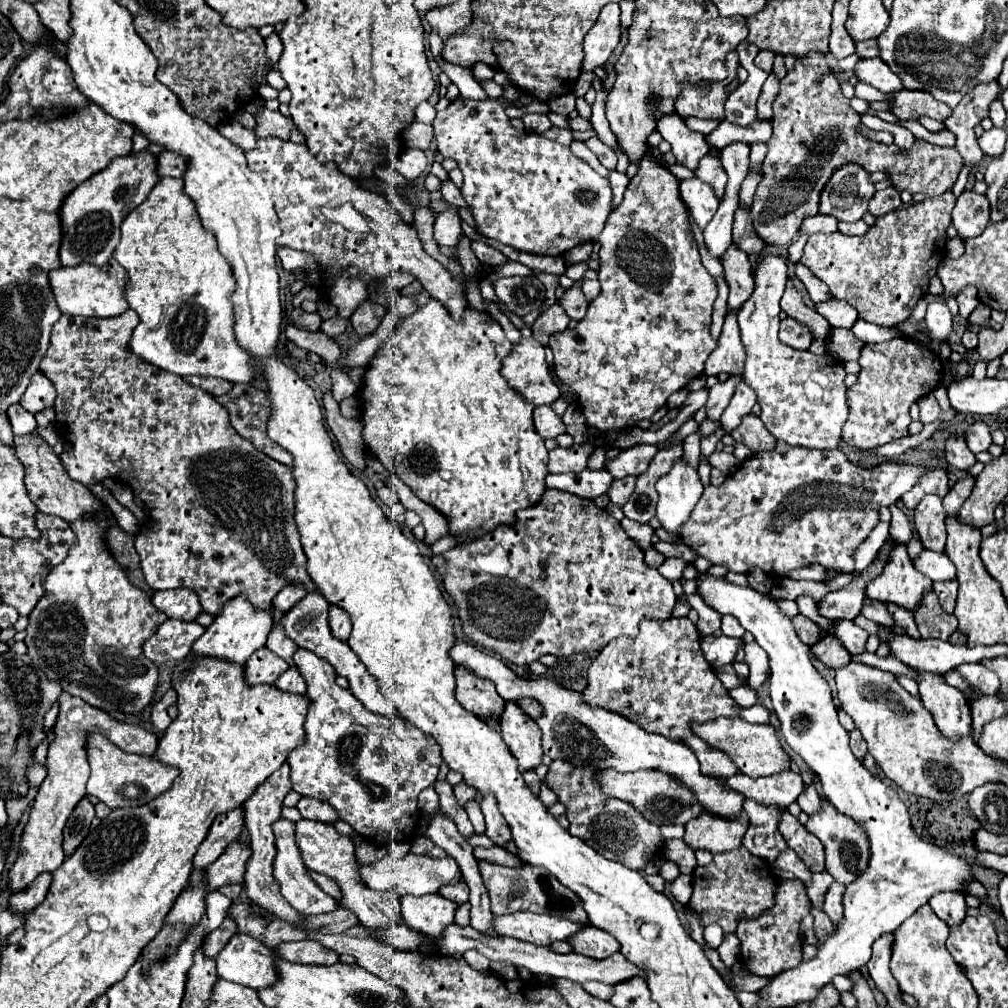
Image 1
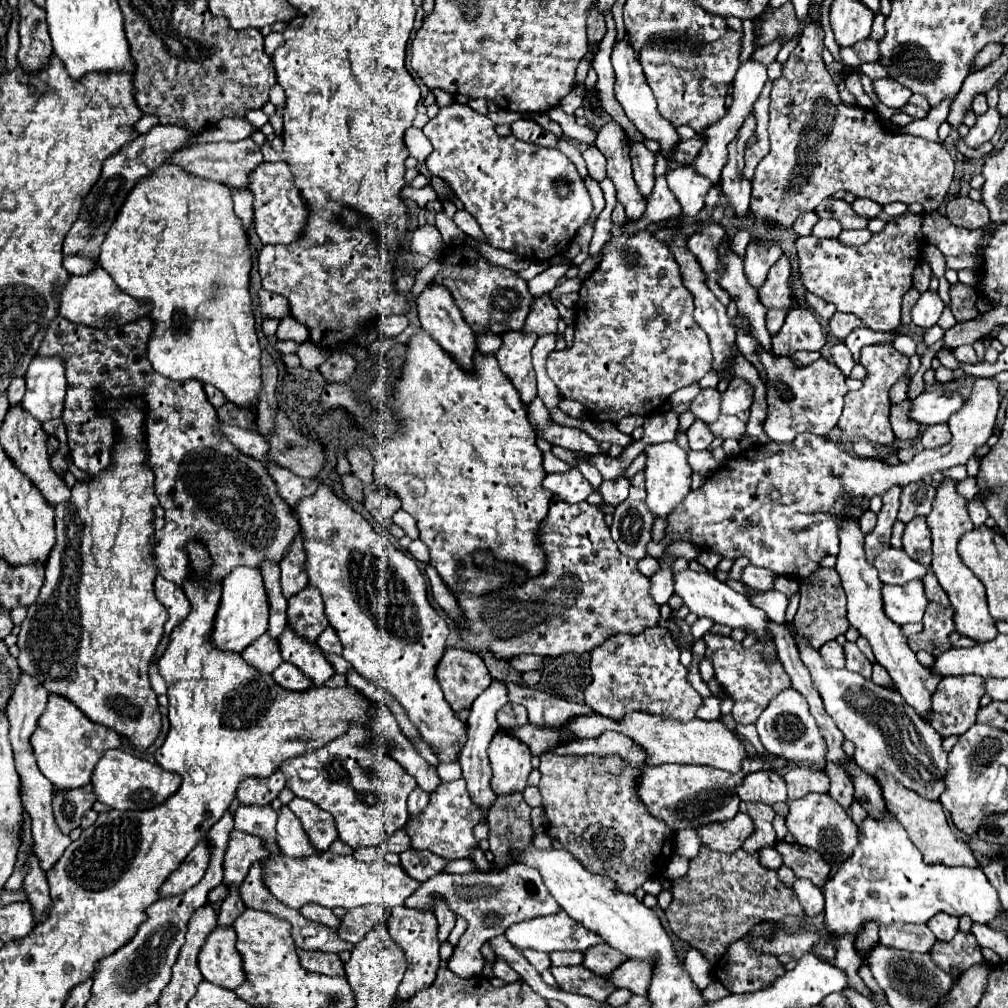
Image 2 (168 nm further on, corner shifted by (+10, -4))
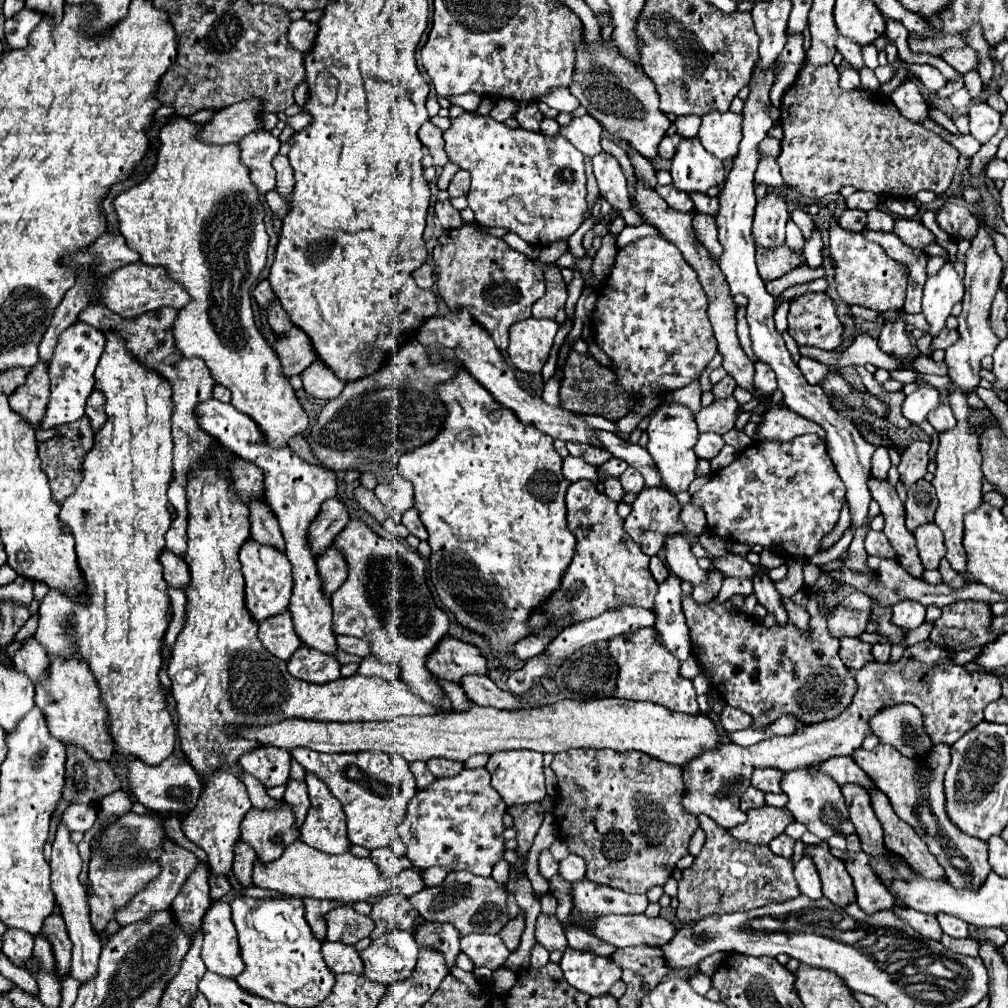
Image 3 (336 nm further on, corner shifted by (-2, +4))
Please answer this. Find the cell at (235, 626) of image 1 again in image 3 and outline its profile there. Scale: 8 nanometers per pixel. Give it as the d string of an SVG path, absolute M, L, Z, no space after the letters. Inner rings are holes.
M249 540L239 550L239 562L245 578L245 606L251 614L251 618L259 624L261 620L269 616L277 616L287 610L293 578L291 578L291 564L287 556L275 548L265 548L263 544Z

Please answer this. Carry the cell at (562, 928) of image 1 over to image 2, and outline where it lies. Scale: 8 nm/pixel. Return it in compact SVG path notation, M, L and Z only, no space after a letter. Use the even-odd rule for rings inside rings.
M559 910L557 914L551 914L551 916L539 916L533 920L525 920L521 924L513 924L513 928L509 928L505 932L505 936L517 950L533 948L533 950L541 950L541 952L555 952L555 950L579 950L579 952L583 952L591 946L605 944L605 940L597 932L587 930L581 922L569 918L567 912L563 912L563 910Z

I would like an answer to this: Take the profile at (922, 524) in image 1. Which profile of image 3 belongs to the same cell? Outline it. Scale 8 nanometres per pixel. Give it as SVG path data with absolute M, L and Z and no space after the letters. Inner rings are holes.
M933 522L923 524L913 534L917 540L917 550L923 568L939 568L939 562L945 556L945 544L943 544L943 532L937 528L937 524Z

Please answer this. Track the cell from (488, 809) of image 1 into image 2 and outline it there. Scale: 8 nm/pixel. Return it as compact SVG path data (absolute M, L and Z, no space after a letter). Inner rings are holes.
M491 682L491 686L481 696L477 696L477 700L471 706L471 716L467 720L467 736L469 738L467 738L467 744L463 746L461 754L459 754L459 764L463 768L463 778L467 780L467 790L469 790L471 798L473 798L473 802L483 812L487 812L489 804L493 804L493 800L497 798L497 796L493 796L493 790L489 788L491 768L489 768L489 758L487 758L487 746L489 746L489 740L495 736L495 732L499 728L499 724L495 720L495 714L507 702L509 702L507 688L505 688L505 684L499 684L499 682Z

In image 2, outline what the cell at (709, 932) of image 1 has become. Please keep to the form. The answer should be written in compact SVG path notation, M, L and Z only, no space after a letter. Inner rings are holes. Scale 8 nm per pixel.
M691 948L687 952L685 958L685 970L687 974L693 978L693 982L697 982L699 990L705 990L709 986L709 982L713 980L713 972L711 972L711 964L701 956L701 952L697 952L695 948Z

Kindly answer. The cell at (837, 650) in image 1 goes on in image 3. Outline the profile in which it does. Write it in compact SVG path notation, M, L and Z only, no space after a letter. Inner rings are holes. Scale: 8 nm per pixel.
M839 638L841 642L841 650L839 656L843 660L843 664L851 670L859 670L865 662L873 660L871 656L871 644L861 642L859 638Z

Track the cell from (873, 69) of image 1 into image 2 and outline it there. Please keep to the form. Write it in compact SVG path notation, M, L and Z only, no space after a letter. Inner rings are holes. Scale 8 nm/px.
M891 78L873 80L873 86L875 86L875 92L877 92L879 100L881 100L885 106L893 108L893 110L901 110L901 108L909 102L909 98L911 98L911 94L913 94L909 88L897 84L897 82L891 80Z

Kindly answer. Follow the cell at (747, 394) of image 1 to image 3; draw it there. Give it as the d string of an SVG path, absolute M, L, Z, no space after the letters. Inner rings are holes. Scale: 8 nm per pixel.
M761 362L755 364L755 376L753 376L753 382L755 382L755 390L761 392L761 394L773 394L775 388L777 388L775 372L773 372L767 364L761 364Z

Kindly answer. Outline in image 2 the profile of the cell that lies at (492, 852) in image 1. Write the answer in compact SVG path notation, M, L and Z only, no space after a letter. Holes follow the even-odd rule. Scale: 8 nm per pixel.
M405 850L401 854L401 868L411 876L415 882L423 884L429 880L433 874L439 874L439 870L447 864L447 860L437 860L431 852L413 852Z

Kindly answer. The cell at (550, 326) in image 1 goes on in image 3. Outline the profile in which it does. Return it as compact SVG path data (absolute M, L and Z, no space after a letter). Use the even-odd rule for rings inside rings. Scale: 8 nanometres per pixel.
M547 270L545 272L545 284L547 292L543 298L539 298L533 304L533 318L549 318L555 320L557 312L565 306L567 300L567 284L559 270Z

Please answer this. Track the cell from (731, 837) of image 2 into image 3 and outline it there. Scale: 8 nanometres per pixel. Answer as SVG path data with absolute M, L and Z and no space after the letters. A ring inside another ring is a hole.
M753 808L747 810L747 822L729 828L729 834L741 842L751 844L769 844L775 836L783 834L785 826L793 822L793 816L787 808Z

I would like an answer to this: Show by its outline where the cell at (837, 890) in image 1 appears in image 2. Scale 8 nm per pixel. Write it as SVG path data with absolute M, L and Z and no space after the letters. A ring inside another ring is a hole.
M797 878L793 882L793 892L797 896L797 900L801 902L803 910L807 916L817 916L819 912L823 912L823 892L817 890L815 884L811 884L809 880Z

